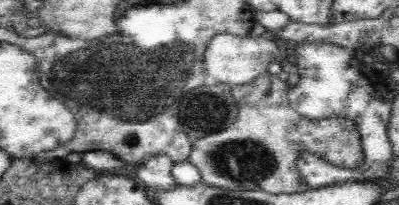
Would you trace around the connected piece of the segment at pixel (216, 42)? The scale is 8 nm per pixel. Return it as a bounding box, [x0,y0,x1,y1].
[202,34,278,86]

